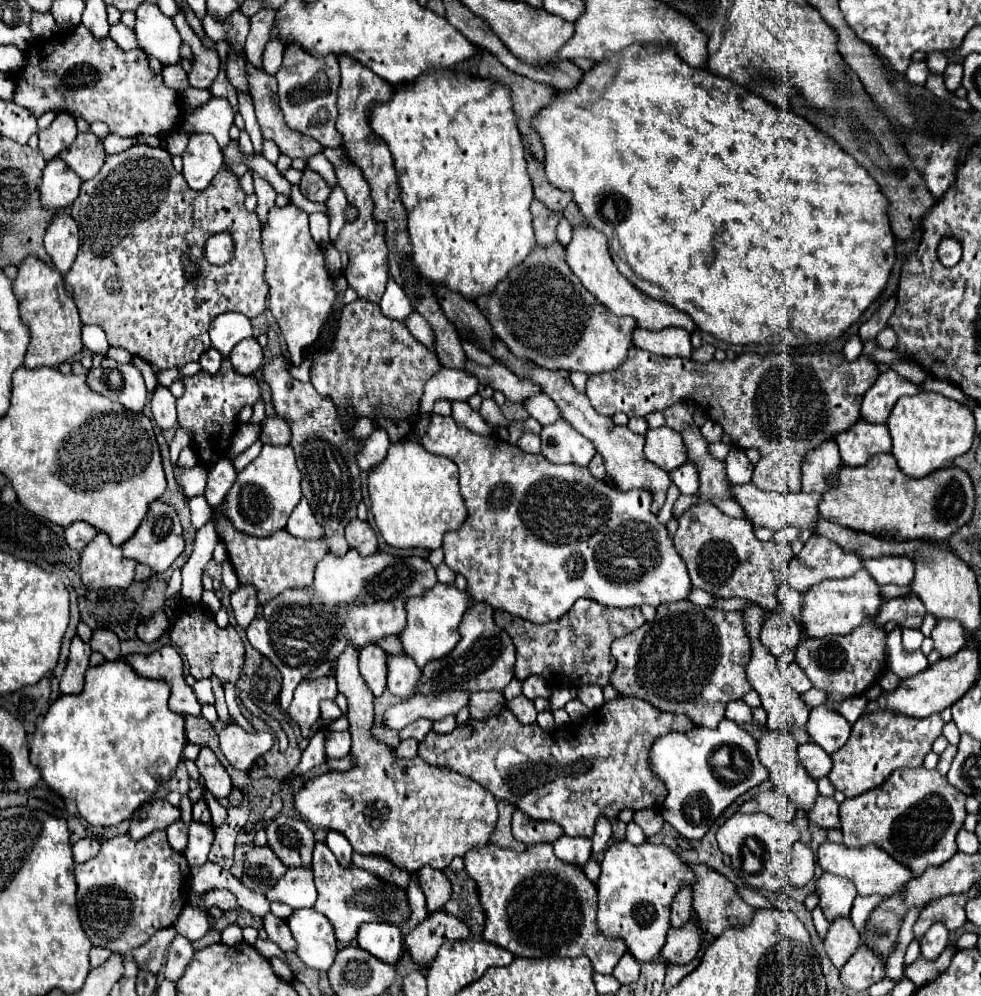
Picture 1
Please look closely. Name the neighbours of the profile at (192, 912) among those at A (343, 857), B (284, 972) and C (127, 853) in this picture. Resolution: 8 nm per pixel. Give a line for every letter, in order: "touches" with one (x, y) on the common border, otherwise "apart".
A: apart
B: apart
C: touches (180, 912)

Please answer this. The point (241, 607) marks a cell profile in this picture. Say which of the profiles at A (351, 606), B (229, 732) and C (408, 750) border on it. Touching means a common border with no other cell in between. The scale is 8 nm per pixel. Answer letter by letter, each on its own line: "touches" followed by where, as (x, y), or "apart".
A: touches (250, 622)
B: apart
C: apart

